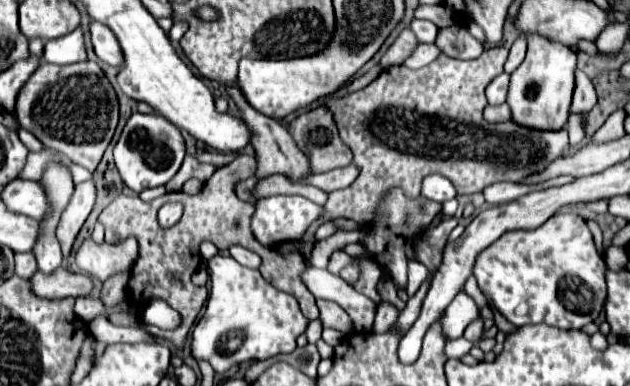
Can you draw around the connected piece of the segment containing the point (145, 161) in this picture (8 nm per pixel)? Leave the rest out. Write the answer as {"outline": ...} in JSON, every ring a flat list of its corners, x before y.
{"outline":[[135,112,127,120,113,154,123,182,139,194,145,188,163,186,175,176,185,156,185,140,179,128,173,126,167,118,161,118,161,114]]}

